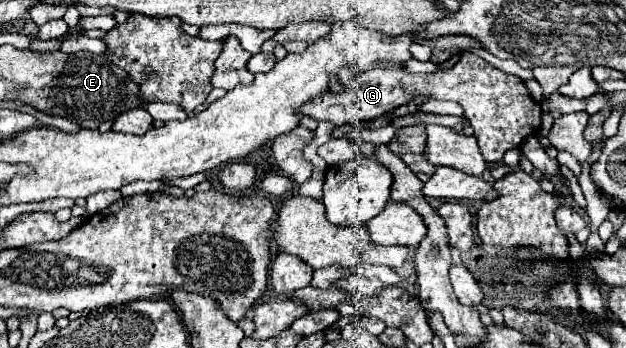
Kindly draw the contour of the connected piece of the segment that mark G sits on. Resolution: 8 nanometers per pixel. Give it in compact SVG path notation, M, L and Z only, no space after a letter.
M470 50L462 52L460 60L444 72L438 70L432 74L410 74L406 70L386 68L360 72L348 82L348 86L342 86L340 94L328 90L322 96L310 100L310 104L304 104L304 108L298 108L298 114L310 116L318 122L332 122L334 126L358 124L392 114L398 106L408 104L416 96L458 102L464 108L464 116L474 128L480 152L488 162L502 160L504 152L518 148L522 140L536 134L540 128L540 104L530 98L526 84L518 76L504 74L502 70L490 66Z

